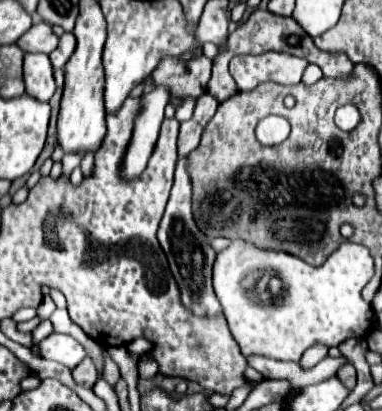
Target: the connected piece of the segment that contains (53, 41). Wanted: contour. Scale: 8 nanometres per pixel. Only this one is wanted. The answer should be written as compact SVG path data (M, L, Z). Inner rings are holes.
M37 23L33 25L19 41L17 45L25 53L51 53L59 43L59 37L51 31L49 23Z

